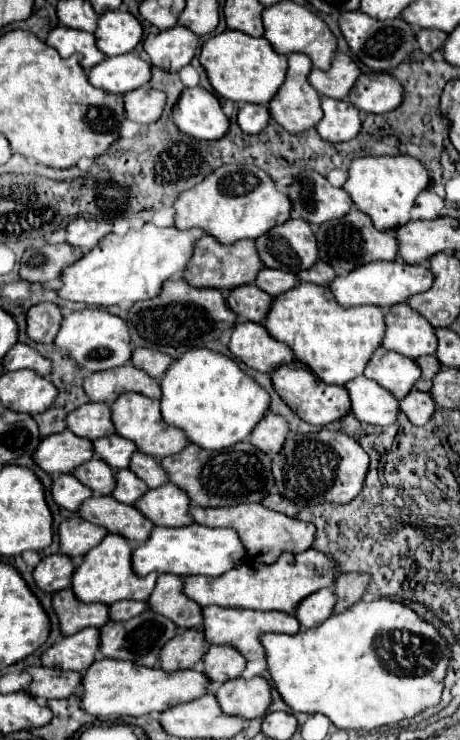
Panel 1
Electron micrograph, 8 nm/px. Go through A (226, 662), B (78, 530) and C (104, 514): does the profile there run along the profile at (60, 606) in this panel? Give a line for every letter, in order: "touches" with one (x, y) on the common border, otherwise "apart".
A: apart
B: apart
C: apart

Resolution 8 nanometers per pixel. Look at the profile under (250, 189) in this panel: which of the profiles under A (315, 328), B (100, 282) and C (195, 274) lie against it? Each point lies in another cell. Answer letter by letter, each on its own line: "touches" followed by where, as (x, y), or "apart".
A: apart
B: touches (189, 229)
C: touches (230, 243)

